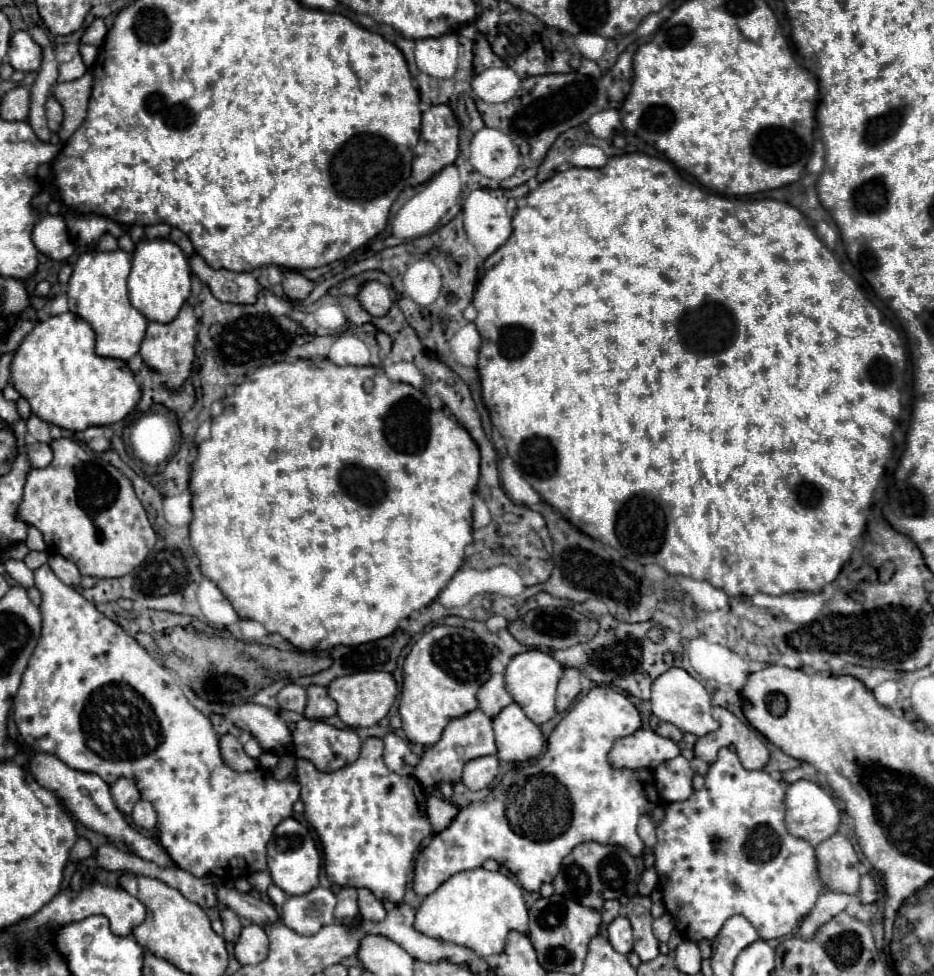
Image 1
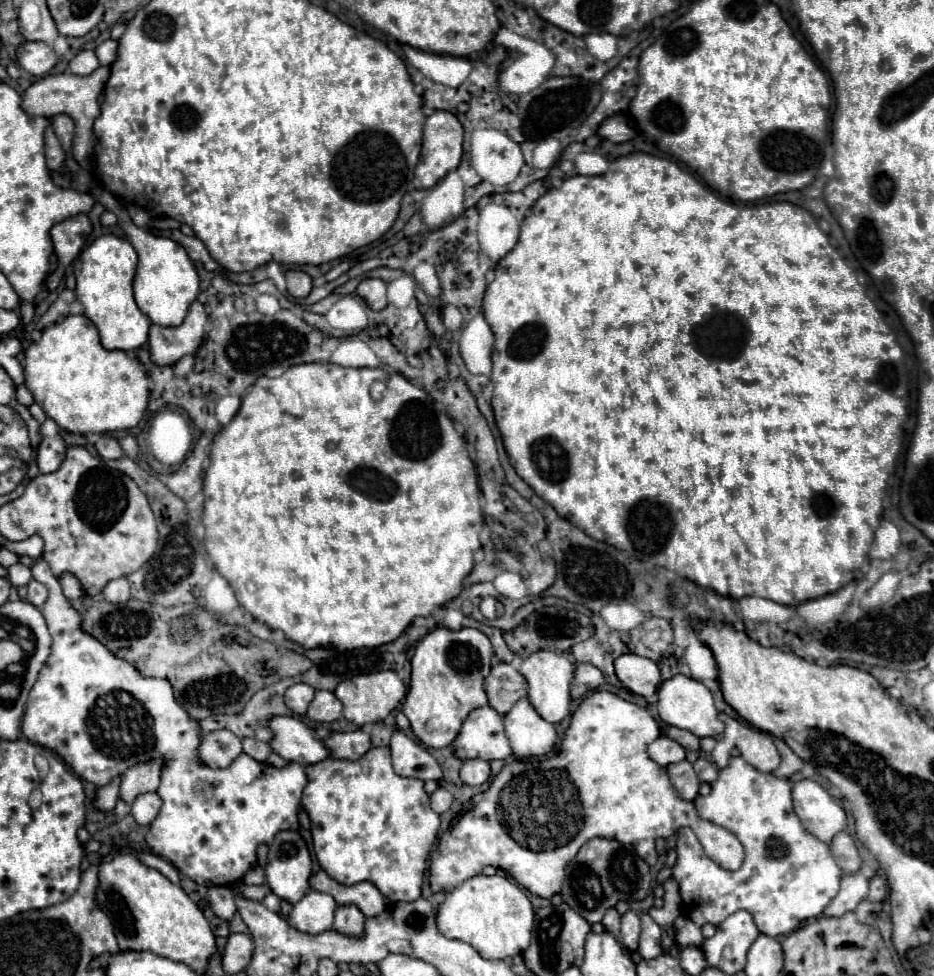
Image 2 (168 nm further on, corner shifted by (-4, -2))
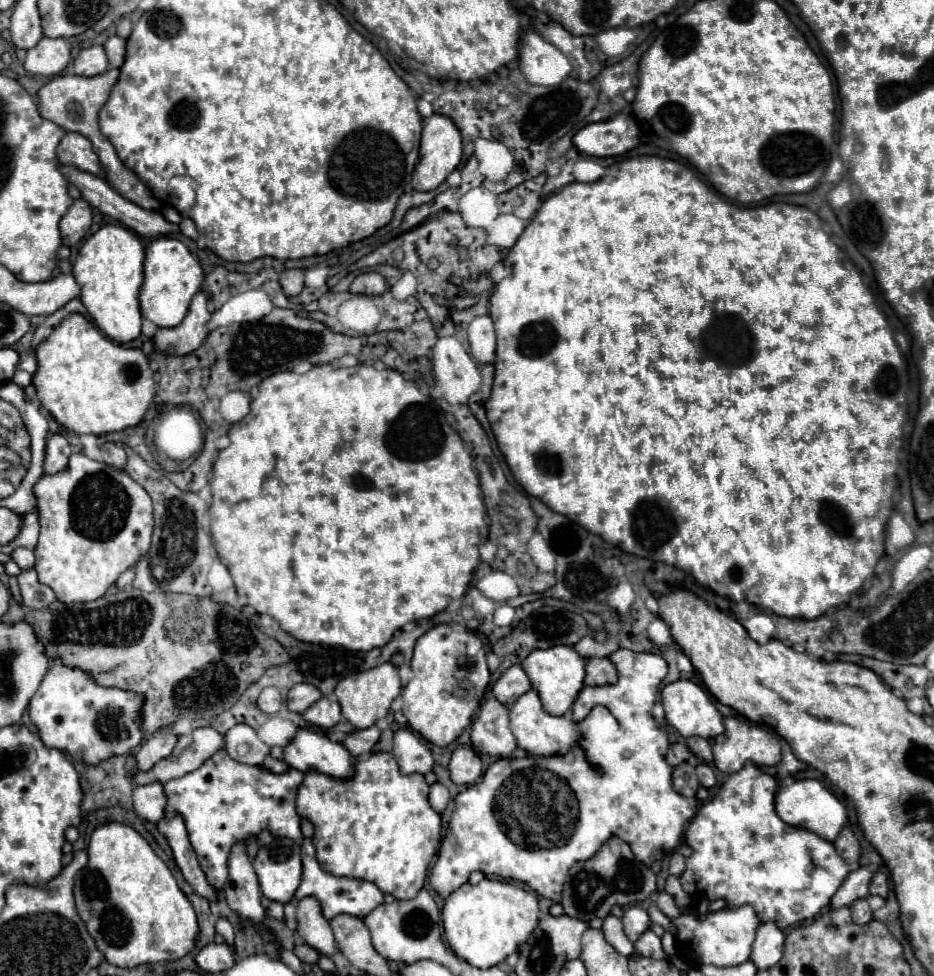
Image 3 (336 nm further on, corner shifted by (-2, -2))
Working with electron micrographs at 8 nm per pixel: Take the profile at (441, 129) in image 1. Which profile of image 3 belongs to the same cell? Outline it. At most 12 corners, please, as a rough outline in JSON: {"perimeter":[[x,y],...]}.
{"perimeter":[[449,117],[423,119],[417,191],[435,191],[463,157]]}

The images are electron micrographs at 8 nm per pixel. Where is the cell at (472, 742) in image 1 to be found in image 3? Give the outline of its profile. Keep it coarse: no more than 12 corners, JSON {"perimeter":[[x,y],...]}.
{"perimeter":[[487,699],[471,723],[479,753],[509,757],[509,711]]}

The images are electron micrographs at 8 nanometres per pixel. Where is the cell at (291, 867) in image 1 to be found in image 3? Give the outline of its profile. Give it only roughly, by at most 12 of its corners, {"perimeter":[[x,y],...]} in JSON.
{"perimeter":[[275,837],[253,867],[267,899],[293,901],[301,881],[295,841]]}

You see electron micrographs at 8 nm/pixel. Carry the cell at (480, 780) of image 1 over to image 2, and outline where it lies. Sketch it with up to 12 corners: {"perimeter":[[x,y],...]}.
{"perimeter":[[483,759],[463,761],[459,773],[465,785],[483,785],[491,769]]}

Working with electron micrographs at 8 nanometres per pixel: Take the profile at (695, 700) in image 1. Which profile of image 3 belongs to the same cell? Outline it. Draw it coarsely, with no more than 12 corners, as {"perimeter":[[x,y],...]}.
{"perimeter":[[697,683],[661,689],[665,719],[683,737],[717,737],[721,713]]}

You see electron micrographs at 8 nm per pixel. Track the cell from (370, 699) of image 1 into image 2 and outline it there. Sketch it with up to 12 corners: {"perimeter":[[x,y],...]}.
{"perimeter":[[395,671],[339,683],[343,717],[359,727],[383,721],[407,687]]}

